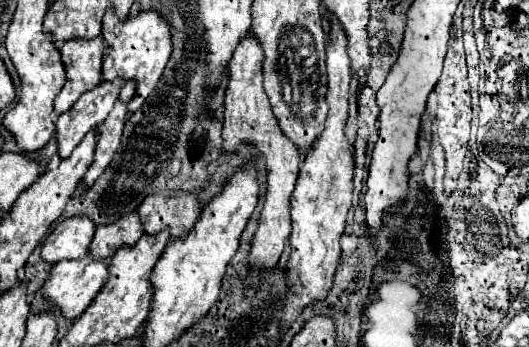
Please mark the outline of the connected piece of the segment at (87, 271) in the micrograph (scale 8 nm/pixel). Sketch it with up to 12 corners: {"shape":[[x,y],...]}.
{"shape":[[108,260],[58,262],[42,296],[76,320],[106,282]]}

